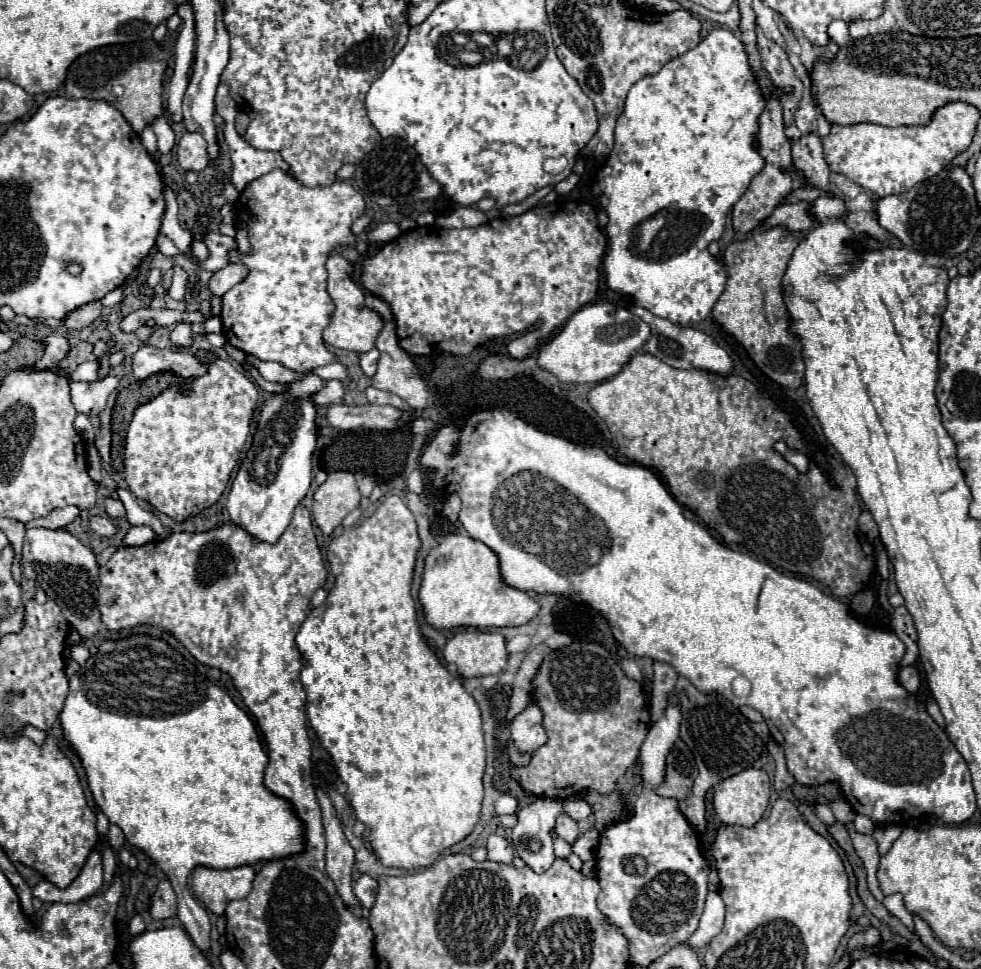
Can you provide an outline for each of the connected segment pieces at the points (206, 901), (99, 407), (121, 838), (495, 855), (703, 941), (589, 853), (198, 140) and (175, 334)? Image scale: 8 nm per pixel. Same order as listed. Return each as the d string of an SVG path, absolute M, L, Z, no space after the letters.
M241 865L235 869L193 869L193 891L195 897L217 917L223 915L225 907L233 899L245 899L251 891L255 869Z
M107 375L105 379L93 383L71 381L71 399L75 409L89 417L99 415L105 409L107 397L117 389L117 385L119 385L119 377L115 375Z
M111 825L109 827L109 833L107 833L107 841L109 841L109 845L115 851L119 851L123 847L123 843L125 843L125 835L123 835L123 831L117 825Z
M491 835L487 839L487 859L489 861L495 861L495 863L511 863L515 857L515 851L513 851L513 845L499 837L499 835Z
M705 905L705 911L701 915L697 931L687 939L687 945L691 949L705 947L723 927L723 909L715 905Z
M591 827L587 833L583 833L583 835L573 843L573 853L577 853L583 861L595 859L597 843L599 843L599 831L597 831L595 827Z
M185 133L177 143L177 163L185 171L201 171L209 165L207 143L199 133Z
M187 321L177 323L175 329L171 331L171 343L179 349L189 349L193 345L193 339L195 339L195 333L191 329L191 323Z

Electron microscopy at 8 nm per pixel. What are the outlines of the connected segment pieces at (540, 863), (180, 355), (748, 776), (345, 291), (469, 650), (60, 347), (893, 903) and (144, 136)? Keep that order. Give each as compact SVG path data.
M538 797L517 813L519 821L513 827L511 839L519 857L535 873L547 871L555 861L551 831L555 827L555 817L561 813L561 809L561 801Z
M139 347L133 355L133 375L143 381L151 375L171 371L183 379L201 377L209 365L201 363L191 351L171 351L171 349L157 349L157 347Z
M745 769L715 787L713 809L727 825L753 827L769 805L771 783L765 771Z
M331 255L327 259L327 273L329 273L327 293L331 295L335 309L333 309L329 325L323 331L323 341L327 345L331 345L331 347L337 347L337 349L365 353L365 351L373 349L375 337L379 335L379 331L383 327L383 321L381 321L381 317L375 311L371 311L371 309L365 307L365 303L363 303L365 301L363 289L351 277L351 271L353 271L353 263L349 263L347 259L343 259L341 255Z
M461 631L447 641L443 659L453 665L461 677L501 673L507 667L505 639L497 631Z
M49 335L49 337L41 339L41 343L45 347L45 353L35 363L37 369L51 369L69 353L69 343L67 343L67 337L63 337L63 335Z
M889 895L883 899L883 905L887 907L889 913L893 913L909 931L915 933L915 925L913 925L913 915L903 907L903 899L901 895Z
M147 126L139 137L149 153L155 153L157 151L157 137L153 135L153 130L150 126Z

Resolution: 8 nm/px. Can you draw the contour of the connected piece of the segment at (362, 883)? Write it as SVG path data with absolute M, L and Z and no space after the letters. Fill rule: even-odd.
M361 875L357 879L357 883L353 885L353 893L357 895L357 899L361 901L363 907L371 909L375 903L375 895L377 895L377 881L369 875Z

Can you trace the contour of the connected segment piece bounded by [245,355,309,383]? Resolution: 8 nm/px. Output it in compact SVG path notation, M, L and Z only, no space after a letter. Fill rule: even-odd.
M245 355L249 359L251 365L255 365L259 369L259 373L267 379L267 381L279 381L279 383L295 383L297 379L303 379L309 373L297 373L297 371L289 371L287 367L281 367L281 363L269 363L269 361L261 361L253 355Z

